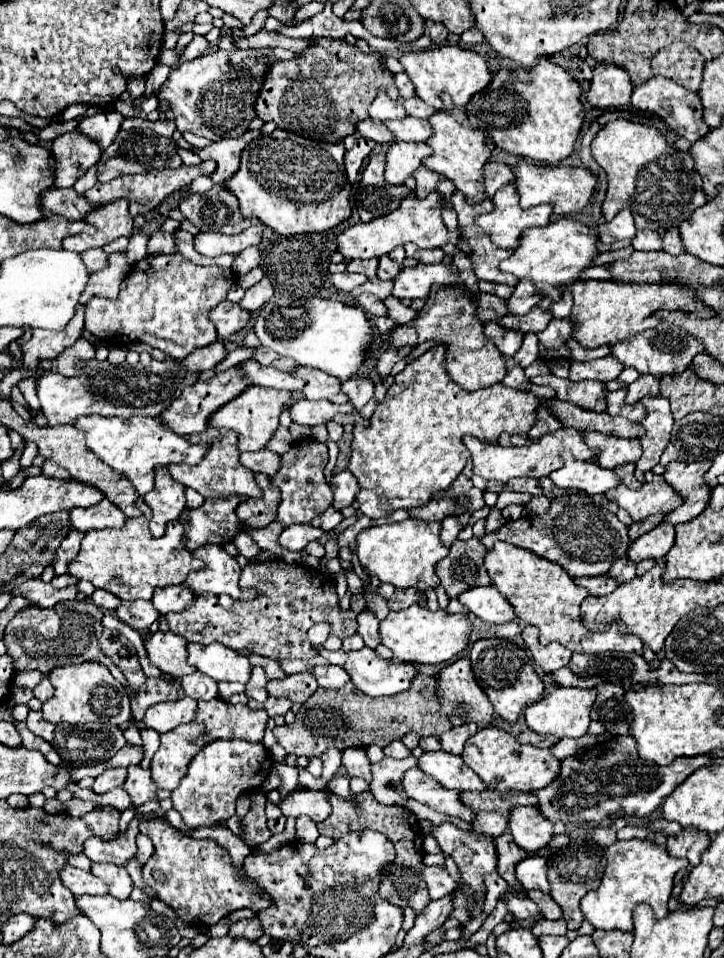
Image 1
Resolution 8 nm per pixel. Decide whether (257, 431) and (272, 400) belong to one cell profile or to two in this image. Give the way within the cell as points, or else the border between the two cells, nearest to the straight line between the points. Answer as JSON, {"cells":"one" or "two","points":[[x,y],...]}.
{"cells":"one","points":[[263,414]]}

